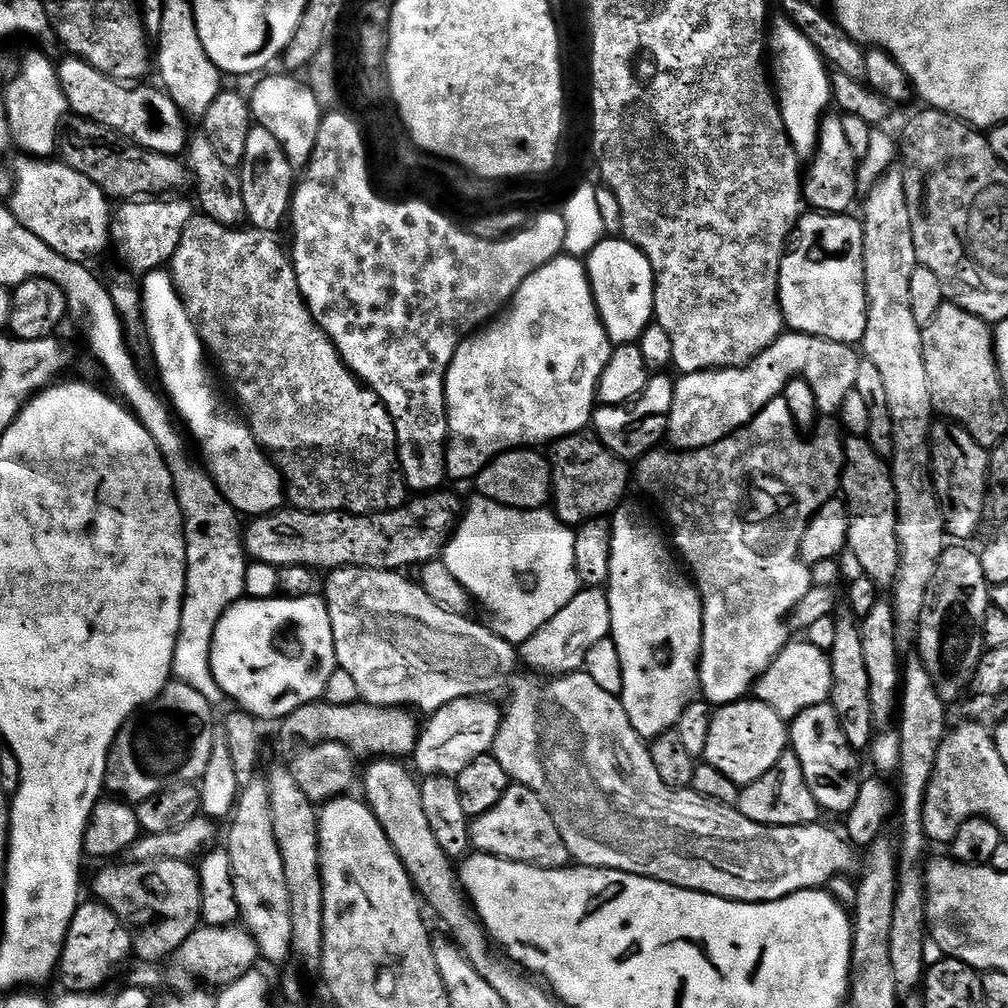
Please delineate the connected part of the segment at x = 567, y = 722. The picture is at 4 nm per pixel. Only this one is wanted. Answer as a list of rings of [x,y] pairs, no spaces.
[[[584,670],[579,672],[571,672],[568,676],[557,676],[555,678],[544,678],[541,679],[539,675],[528,674],[532,676],[520,676],[512,684],[512,704],[504,704],[502,708],[502,715],[500,717],[500,733],[496,736],[496,741],[491,750],[491,755],[498,758],[498,762],[502,762],[502,770],[506,770],[509,781],[526,786],[530,790],[534,790],[538,794],[538,798],[542,798],[544,805],[550,810],[550,814],[554,818],[554,826],[558,826],[558,834],[562,838],[562,842],[566,842],[566,850],[570,850],[572,860],[577,865],[585,868],[613,868],[614,870],[622,870],[623,872],[629,872],[635,876],[645,876],[651,880],[657,880],[658,882],[666,882],[667,884],[673,884],[679,888],[685,888],[686,890],[694,890],[695,892],[704,892],[707,896],[717,896],[718,898],[726,898],[727,900],[737,900],[743,904],[765,904],[766,902],[774,902],[775,900],[781,900],[787,896],[792,896],[795,892],[804,892],[808,888],[823,889],[825,886],[831,885],[832,881],[841,874],[851,873],[851,868],[858,864],[858,856],[854,851],[853,845],[849,843],[843,835],[839,836],[836,832],[831,832],[828,828],[823,828],[823,823],[817,822],[815,824],[803,824],[802,826],[766,826],[765,824],[759,824],[758,822],[750,822],[750,818],[746,818],[740,813],[739,807],[731,804],[719,804],[713,800],[708,800],[704,796],[699,796],[697,792],[691,790],[685,790],[683,788],[671,788],[666,786],[666,782],[662,782],[662,778],[658,778],[658,770],[654,770],[654,758],[652,757],[652,749],[644,741],[643,738],[638,734],[638,730],[634,730],[634,726],[630,722],[630,718],[626,718],[626,710],[622,706],[619,695],[614,695],[602,690],[602,687],[598,683],[594,682],[594,678],[588,676],[588,673]]]

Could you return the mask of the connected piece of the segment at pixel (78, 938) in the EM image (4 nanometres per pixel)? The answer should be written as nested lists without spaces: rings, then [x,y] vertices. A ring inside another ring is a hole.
[[[88,898],[77,908],[70,922],[68,940],[60,955],[58,980],[70,992],[95,992],[105,987],[104,983],[123,966],[134,952],[134,941],[126,925],[95,898]]]

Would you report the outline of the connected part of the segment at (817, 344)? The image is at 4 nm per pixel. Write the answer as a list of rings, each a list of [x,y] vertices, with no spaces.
[[[788,330],[740,368],[707,368],[705,372],[683,373],[676,380],[674,406],[668,415],[667,443],[669,440],[673,449],[693,452],[722,442],[739,428],[746,427],[770,401],[783,397],[784,388],[797,378],[805,380],[810,390],[814,390],[821,413],[839,413],[846,394],[856,391],[861,362],[856,352],[851,344]]]

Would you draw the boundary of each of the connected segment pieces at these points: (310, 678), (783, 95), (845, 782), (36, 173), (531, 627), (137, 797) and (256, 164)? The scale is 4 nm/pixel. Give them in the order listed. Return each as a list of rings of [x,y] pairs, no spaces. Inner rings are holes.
[[[320,594],[298,598],[297,600],[289,600],[287,598],[250,600],[241,598],[224,611],[222,618],[218,622],[218,626],[214,630],[214,642],[212,643],[212,653],[210,654],[210,670],[214,670],[214,682],[218,682],[218,686],[222,686],[225,697],[229,701],[233,700],[236,703],[233,705],[237,709],[249,712],[250,715],[256,717],[261,722],[267,722],[267,720],[279,722],[285,716],[294,714],[294,710],[298,710],[307,704],[317,703],[323,697],[326,690],[326,682],[330,682],[330,674],[334,674],[336,667],[338,665],[336,663],[336,651],[334,650],[334,630],[330,626],[330,610],[323,595]]]
[[[784,14],[771,21],[766,48],[770,53],[770,76],[774,81],[774,91],[780,102],[786,132],[796,155],[810,158],[816,152],[820,122],[829,111],[828,104],[830,106],[833,103],[833,77],[829,65],[812,45],[810,38],[806,38],[806,34],[802,34],[802,30],[798,30],[798,26],[794,26],[794,22]]]
[[[831,703],[810,706],[810,710],[802,710],[802,714],[794,717],[790,722],[790,748],[798,754],[806,782],[821,809],[825,813],[851,813],[862,783],[860,760],[856,757],[859,756],[857,749],[850,746],[840,725],[840,716]]]
[[[20,158],[24,160],[20,160],[16,164],[16,176],[14,172],[14,179],[11,181],[10,184],[10,195],[7,197],[6,200],[6,207],[9,212],[12,212],[14,218],[18,218],[18,222],[22,222],[22,226],[26,226],[26,230],[30,230],[30,234],[34,234],[37,238],[42,238],[42,242],[46,242],[46,246],[50,246],[50,250],[54,250],[58,254],[62,254],[62,258],[70,258],[71,260],[79,260],[81,262],[88,262],[91,261],[91,256],[96,256],[99,254],[100,251],[103,250],[104,247],[107,246],[108,240],[109,244],[110,241],[113,239],[114,236],[114,204],[113,201],[108,197],[102,189],[100,189],[98,186],[94,186],[94,182],[90,182],[90,178],[86,178],[84,174],[78,174],[76,170],[71,168],[69,164],[63,163],[63,162],[57,162],[55,159],[52,158]]]
[[[479,494],[473,497],[469,504],[467,501],[462,519],[444,547],[442,559],[446,566],[450,566],[450,574],[454,574],[454,578],[458,578],[471,594],[473,601],[492,615],[494,630],[509,644],[519,646],[539,628],[546,626],[546,622],[550,622],[550,618],[554,618],[554,614],[558,614],[558,610],[580,592],[582,585],[574,562],[576,533],[569,525],[556,519],[551,511],[520,512]]]
[[[170,682],[143,710],[131,716],[120,727],[108,755],[105,789],[113,797],[139,802],[146,798],[154,798],[154,794],[161,792],[162,786],[169,782],[198,782],[206,774],[210,750],[214,750],[214,742],[218,738],[218,720],[212,717],[212,712],[213,704],[206,702],[206,698],[202,698],[202,694],[194,690],[194,686]]]
[[[254,126],[250,130],[250,138],[246,138],[246,154],[239,166],[242,182],[242,198],[246,202],[248,220],[253,229],[261,232],[275,233],[280,223],[287,221],[292,206],[294,191],[294,169],[286,158],[286,150],[270,134],[270,130]]]

